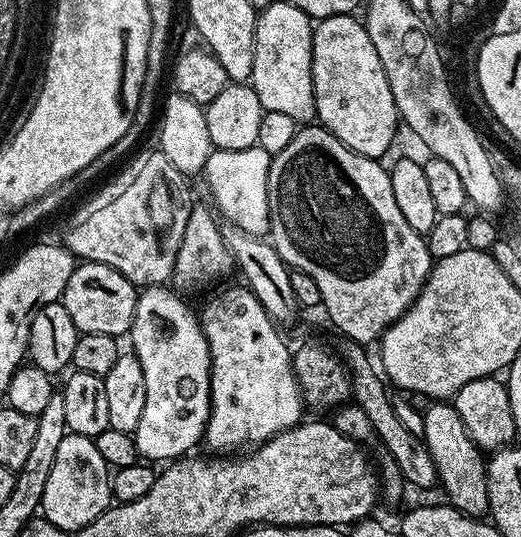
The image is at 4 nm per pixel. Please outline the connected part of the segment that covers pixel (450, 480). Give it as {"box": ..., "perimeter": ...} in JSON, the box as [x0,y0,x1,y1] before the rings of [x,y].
{"box":[422,402,489,517],"perimeter":[[[431,402],[428,405],[428,408],[422,409],[422,437],[433,458],[433,466],[437,466],[438,483],[441,488],[443,484],[446,503],[466,516],[486,517],[489,512],[489,486],[484,453],[469,438],[469,430],[465,430],[465,422],[461,422],[461,414],[457,414],[454,403]]]}

